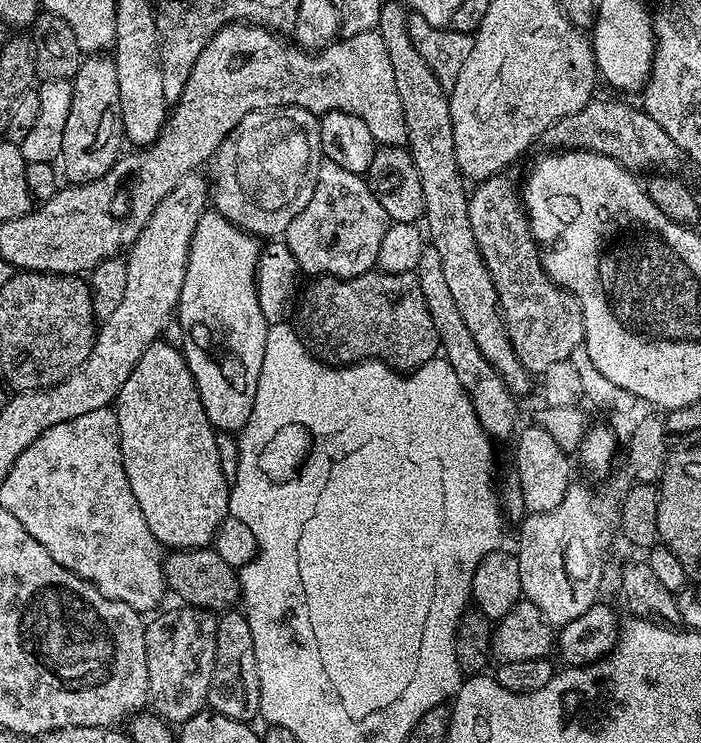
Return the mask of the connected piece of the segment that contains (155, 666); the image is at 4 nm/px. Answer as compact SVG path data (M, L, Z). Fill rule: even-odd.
M179 606L169 612L161 611L161 616L153 615L147 621L146 634L146 670L148 671L148 695L155 715L172 726L179 726L194 718L194 714L208 708L210 674L214 674L214 654L216 653L217 617L206 608Z

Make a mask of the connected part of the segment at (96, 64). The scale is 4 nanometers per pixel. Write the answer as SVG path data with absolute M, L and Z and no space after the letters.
M92 54L79 61L72 82L72 101L69 117L60 143L58 157L64 179L74 186L96 181L119 160L124 146L121 126L120 95L118 94L118 70L115 59Z

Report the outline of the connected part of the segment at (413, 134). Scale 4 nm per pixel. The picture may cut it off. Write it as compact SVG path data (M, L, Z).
M381 3L378 31L390 53L390 62L394 66L394 82L398 85L398 98L402 98L402 112L408 131L406 147L412 154L418 178L422 178L422 220L423 223L428 223L426 236L430 247L438 250L438 258L442 258L442 271L446 283L450 285L450 295L454 297L458 311L462 313L462 322L466 322L470 334L474 334L478 350L482 350L486 362L490 362L498 370L512 395L523 398L531 388L533 391L534 376L522 366L518 354L514 354L508 329L504 326L504 317L500 315L494 278L490 278L490 270L486 270L486 262L478 250L474 232L470 230L470 192L468 188L464 189L466 181L454 154L454 126L450 122L449 93L438 82L438 78L434 78L434 70L426 66L422 54L414 50L414 42L408 33L410 12L403 3L400 4Z

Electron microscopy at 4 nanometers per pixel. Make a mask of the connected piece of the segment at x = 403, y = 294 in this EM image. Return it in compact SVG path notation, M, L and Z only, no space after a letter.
M373 270L349 280L337 276L318 276L311 283L299 297L294 312L294 327L300 334L301 342L320 363L347 366L379 360L397 372L411 374L426 362L437 359L441 351L440 336L436 332L434 318L430 318L430 310L426 310L426 298L422 298L422 286L415 272Z

